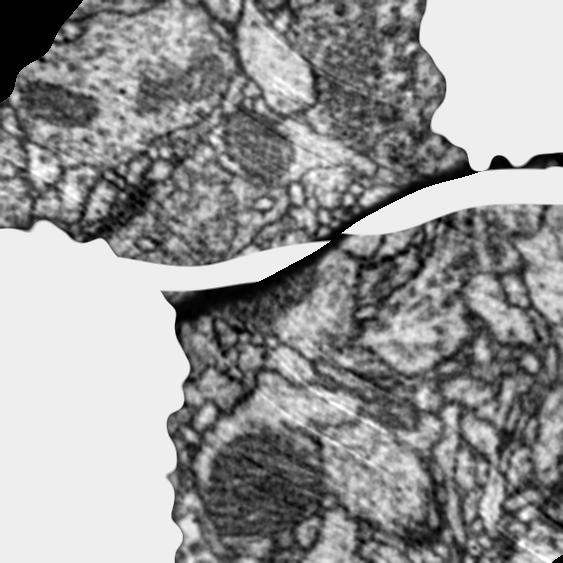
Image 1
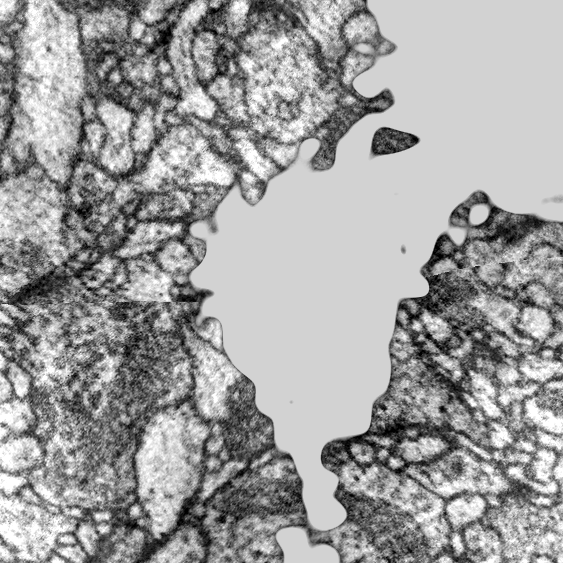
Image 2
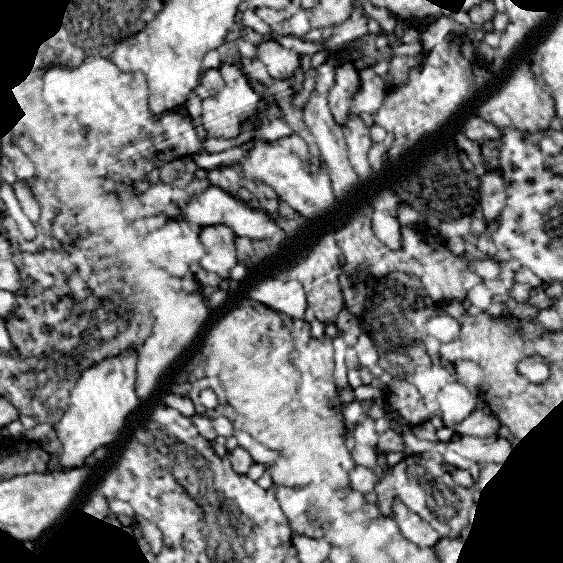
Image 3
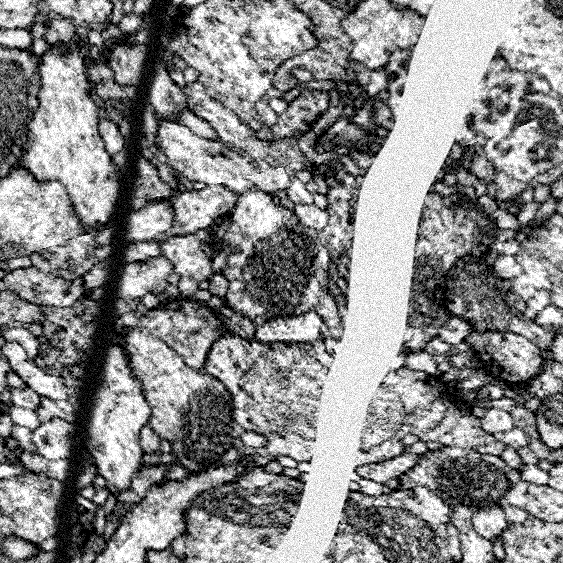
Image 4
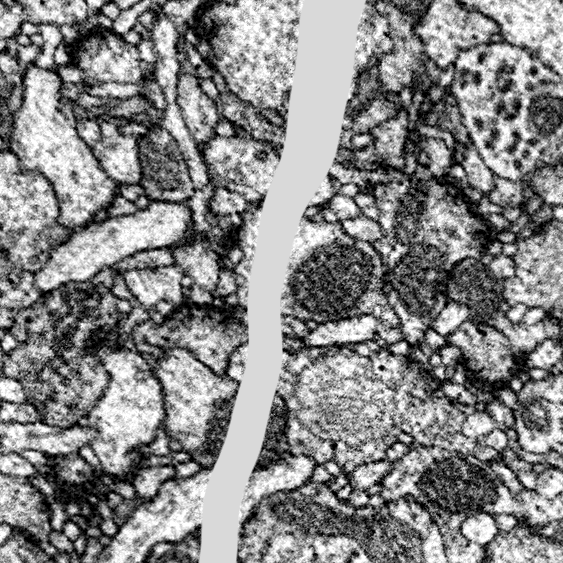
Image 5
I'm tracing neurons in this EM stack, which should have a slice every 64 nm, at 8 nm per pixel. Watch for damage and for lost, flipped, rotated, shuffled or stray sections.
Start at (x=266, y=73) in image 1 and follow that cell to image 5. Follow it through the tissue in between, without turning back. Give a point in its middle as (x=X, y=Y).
(x=131, y=408)

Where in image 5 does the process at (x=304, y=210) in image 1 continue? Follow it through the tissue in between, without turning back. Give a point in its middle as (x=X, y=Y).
(x=227, y=286)

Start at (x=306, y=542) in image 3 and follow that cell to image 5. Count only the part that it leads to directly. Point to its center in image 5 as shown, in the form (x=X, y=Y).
(x=482, y=528)

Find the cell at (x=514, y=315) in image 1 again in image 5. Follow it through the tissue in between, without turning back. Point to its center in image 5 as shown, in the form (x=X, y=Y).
(x=118, y=156)

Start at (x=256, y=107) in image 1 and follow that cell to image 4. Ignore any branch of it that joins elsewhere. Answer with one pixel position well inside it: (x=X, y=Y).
(x=149, y=442)

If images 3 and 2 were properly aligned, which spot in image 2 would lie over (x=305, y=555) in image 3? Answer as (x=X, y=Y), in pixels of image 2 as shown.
(x=470, y=516)

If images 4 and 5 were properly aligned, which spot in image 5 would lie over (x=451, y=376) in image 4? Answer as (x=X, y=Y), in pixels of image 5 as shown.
(x=439, y=371)

